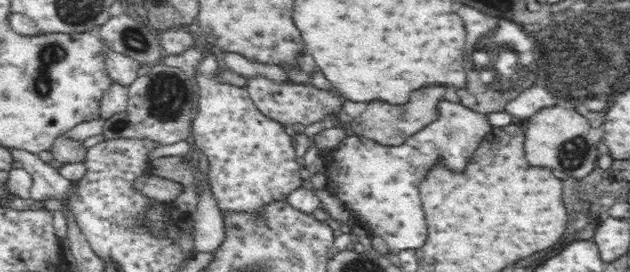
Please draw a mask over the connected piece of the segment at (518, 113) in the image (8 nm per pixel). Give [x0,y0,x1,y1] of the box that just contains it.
[505,82,559,124]

